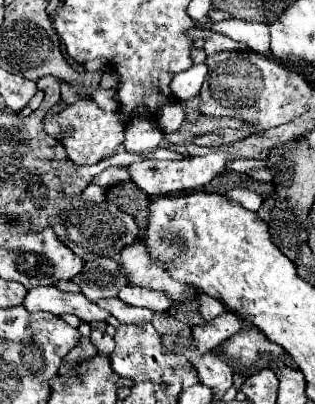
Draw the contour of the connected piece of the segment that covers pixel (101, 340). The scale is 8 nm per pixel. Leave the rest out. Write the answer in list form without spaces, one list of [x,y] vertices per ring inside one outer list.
[[[93,331],[91,333],[91,343],[97,347],[97,351],[105,357],[111,355],[113,351],[113,339],[107,335],[107,333],[101,333],[101,331]]]

